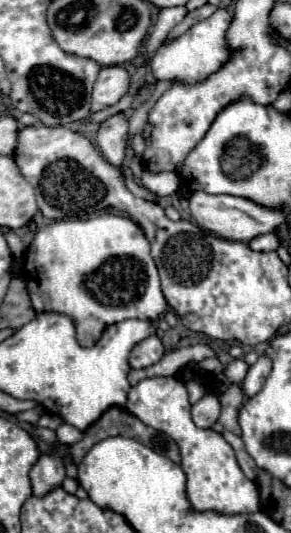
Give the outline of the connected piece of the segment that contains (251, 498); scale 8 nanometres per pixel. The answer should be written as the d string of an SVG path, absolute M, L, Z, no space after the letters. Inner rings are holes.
M177 377L143 379L139 385L131 387L127 411L145 425L163 431L179 445L181 467L187 475L187 497L197 511L219 511L227 515L259 511L257 485L243 475L233 455L233 449L223 439L223 435L215 433L213 429L199 429L191 421L191 403L181 379Z

